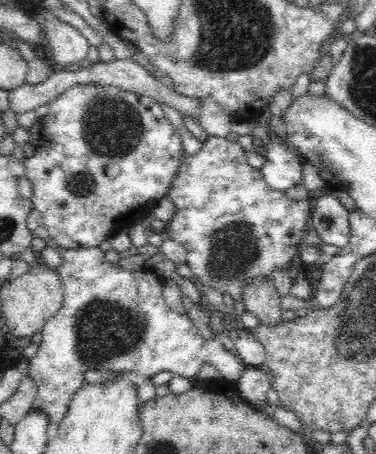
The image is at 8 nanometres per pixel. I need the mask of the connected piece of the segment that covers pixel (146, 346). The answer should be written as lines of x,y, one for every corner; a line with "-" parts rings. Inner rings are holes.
35,224
37,232
31,234
44,240
47,247
57,248
64,262
57,268
64,292
61,308
55,316
47,320
40,330
43,340
34,357
30,358
28,372
23,380
32,380
37,385
37,394
31,405
31,410
44,412
52,429
65,418
70,400
77,390
85,384
87,370
111,370
111,372
135,372
138,378
153,377
158,372
171,372
172,375
183,378
196,378
201,364
212,364
229,382
236,381
242,372
248,368
243,364
237,353
226,349
221,342
204,340
198,335
187,313
171,309
161,295
166,279
149,269
129,271
119,264
107,263
105,253
99,247
78,248
69,251
61,249
43,230
41,224

